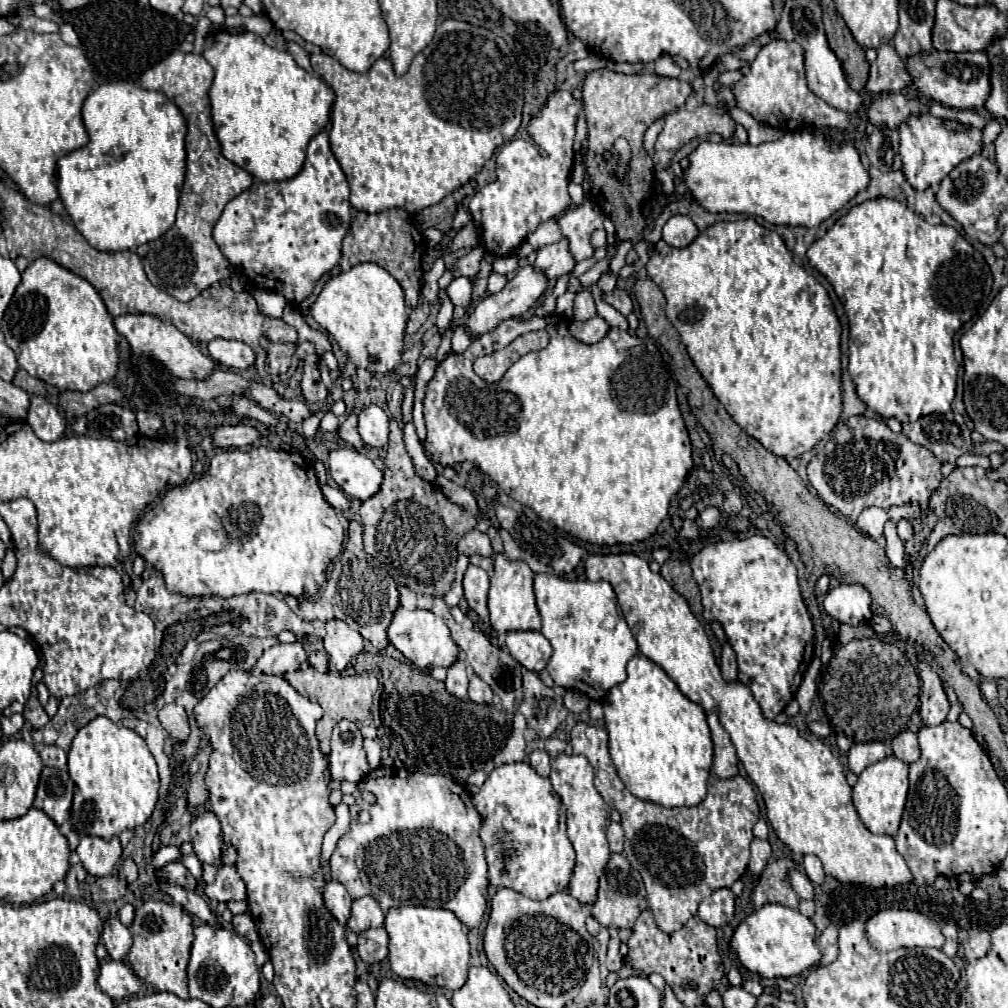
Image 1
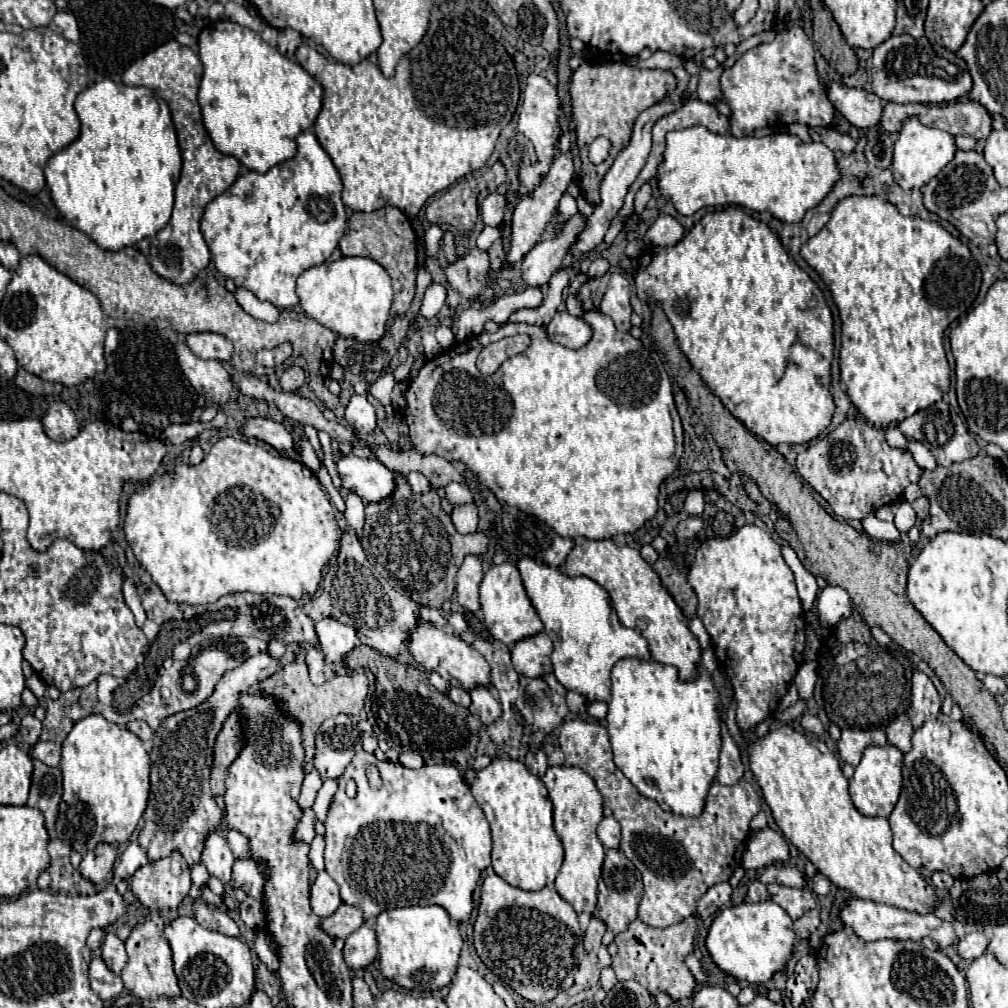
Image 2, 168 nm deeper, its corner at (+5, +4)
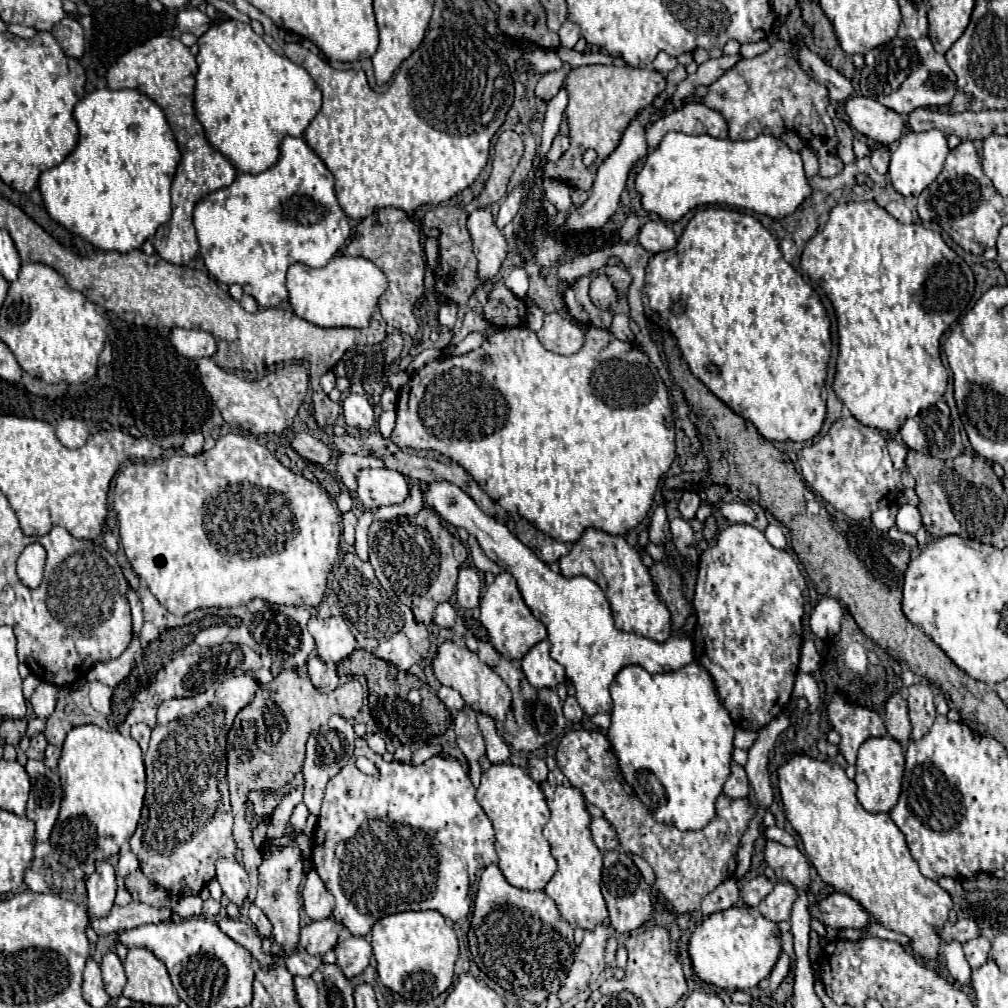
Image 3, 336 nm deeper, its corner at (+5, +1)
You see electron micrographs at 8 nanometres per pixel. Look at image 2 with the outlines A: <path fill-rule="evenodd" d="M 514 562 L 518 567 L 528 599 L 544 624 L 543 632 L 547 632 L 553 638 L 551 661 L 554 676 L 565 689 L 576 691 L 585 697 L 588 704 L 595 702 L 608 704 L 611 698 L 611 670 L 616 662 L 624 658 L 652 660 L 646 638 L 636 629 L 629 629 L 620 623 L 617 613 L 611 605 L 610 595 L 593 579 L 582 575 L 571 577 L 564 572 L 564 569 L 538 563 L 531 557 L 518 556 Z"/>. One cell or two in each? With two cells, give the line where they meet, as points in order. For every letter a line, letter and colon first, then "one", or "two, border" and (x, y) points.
A: one

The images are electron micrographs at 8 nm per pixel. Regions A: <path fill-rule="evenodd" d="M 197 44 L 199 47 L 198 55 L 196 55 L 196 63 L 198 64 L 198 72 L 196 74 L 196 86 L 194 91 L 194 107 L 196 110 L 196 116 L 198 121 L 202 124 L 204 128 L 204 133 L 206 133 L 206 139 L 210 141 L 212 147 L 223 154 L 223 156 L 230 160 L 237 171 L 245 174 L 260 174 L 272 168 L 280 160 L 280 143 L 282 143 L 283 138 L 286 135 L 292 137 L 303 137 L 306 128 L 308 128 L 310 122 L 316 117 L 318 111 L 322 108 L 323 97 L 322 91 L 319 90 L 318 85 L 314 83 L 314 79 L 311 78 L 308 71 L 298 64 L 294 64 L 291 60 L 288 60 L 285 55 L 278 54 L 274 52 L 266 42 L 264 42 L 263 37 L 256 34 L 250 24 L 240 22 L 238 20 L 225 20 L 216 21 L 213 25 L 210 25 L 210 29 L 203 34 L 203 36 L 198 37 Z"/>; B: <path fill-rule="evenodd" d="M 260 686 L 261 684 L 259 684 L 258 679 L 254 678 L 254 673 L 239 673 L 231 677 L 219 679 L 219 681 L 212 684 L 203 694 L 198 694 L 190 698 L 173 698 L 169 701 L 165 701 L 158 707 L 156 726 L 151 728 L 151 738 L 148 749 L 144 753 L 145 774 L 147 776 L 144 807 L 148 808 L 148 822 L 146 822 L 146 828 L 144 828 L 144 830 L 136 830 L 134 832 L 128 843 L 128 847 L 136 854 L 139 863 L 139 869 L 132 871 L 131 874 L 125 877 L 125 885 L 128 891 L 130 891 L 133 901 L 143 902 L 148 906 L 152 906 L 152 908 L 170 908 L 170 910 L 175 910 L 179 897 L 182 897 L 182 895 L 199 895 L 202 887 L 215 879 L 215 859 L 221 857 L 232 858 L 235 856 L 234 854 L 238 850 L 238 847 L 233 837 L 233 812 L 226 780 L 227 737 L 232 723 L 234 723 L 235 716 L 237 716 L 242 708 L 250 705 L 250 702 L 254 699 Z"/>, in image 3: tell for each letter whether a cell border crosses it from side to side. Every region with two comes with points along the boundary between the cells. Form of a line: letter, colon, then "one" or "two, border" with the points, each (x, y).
A: one
B: two, border (139, 868), (154, 884), (164, 887), (179, 896)

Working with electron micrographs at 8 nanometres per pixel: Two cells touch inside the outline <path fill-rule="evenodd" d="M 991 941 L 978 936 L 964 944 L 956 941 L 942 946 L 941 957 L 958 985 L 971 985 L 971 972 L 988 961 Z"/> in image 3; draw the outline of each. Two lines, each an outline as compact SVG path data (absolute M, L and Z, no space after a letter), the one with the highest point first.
M978 936L963 944L964 955L972 971L988 961L990 948L991 941L984 936Z
M953 941L943 945L941 957L956 984L971 985L971 972L973 971L965 958L963 944Z

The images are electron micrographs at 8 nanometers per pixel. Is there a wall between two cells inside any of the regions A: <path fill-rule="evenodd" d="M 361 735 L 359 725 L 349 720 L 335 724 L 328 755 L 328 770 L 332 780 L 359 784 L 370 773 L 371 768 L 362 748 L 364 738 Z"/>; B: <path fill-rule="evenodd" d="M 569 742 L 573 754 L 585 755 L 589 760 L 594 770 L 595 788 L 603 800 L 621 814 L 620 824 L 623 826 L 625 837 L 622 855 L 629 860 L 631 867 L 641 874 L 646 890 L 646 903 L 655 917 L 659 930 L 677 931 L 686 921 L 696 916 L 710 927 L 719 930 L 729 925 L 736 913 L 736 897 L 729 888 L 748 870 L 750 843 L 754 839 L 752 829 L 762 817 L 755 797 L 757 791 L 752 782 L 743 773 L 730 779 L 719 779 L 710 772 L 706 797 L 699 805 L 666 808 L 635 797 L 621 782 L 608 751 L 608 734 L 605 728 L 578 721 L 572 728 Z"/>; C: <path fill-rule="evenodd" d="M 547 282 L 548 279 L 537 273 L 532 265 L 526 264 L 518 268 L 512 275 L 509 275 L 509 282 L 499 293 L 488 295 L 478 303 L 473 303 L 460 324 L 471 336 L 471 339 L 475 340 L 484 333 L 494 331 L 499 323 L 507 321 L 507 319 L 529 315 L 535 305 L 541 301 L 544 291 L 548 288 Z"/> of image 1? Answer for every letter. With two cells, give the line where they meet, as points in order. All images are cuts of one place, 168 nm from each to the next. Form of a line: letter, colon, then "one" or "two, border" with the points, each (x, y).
A: one
B: two, border (728, 888), (717, 888), (709, 894), (698, 905), (698, 915)
C: one

